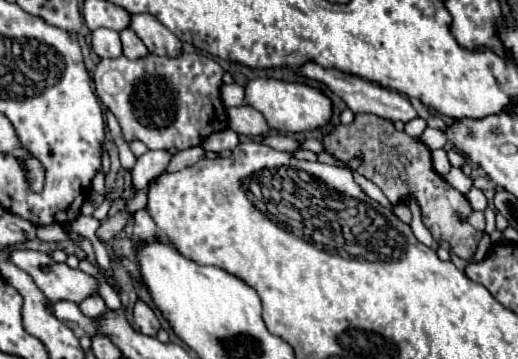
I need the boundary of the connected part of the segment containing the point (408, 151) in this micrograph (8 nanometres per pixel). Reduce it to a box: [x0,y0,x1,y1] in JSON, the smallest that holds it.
[322,115,482,259]

